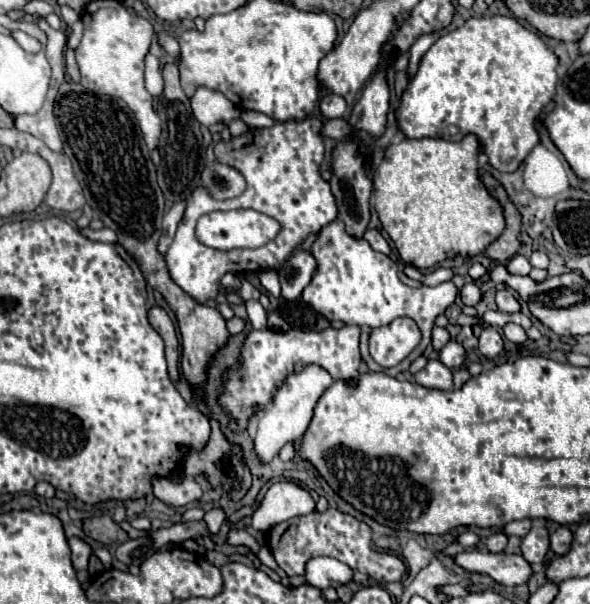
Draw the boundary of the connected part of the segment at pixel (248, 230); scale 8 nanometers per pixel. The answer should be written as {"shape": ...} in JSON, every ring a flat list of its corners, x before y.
{"shape":[[231,210,231,212,209,212,199,218,195,236,201,244,213,250,235,250,235,248,259,248,279,234,279,222,255,210]]}

